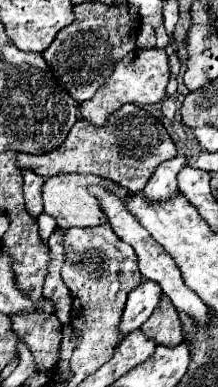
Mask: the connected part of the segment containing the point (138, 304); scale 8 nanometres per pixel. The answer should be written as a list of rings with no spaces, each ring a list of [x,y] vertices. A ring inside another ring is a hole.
[[[144,280],[144,284],[136,286],[130,294],[128,294],[128,302],[126,302],[126,310],[122,316],[122,334],[128,334],[136,328],[140,328],[150,314],[154,312],[154,308],[158,306],[162,296],[162,288],[160,284],[152,282],[152,280]]]

